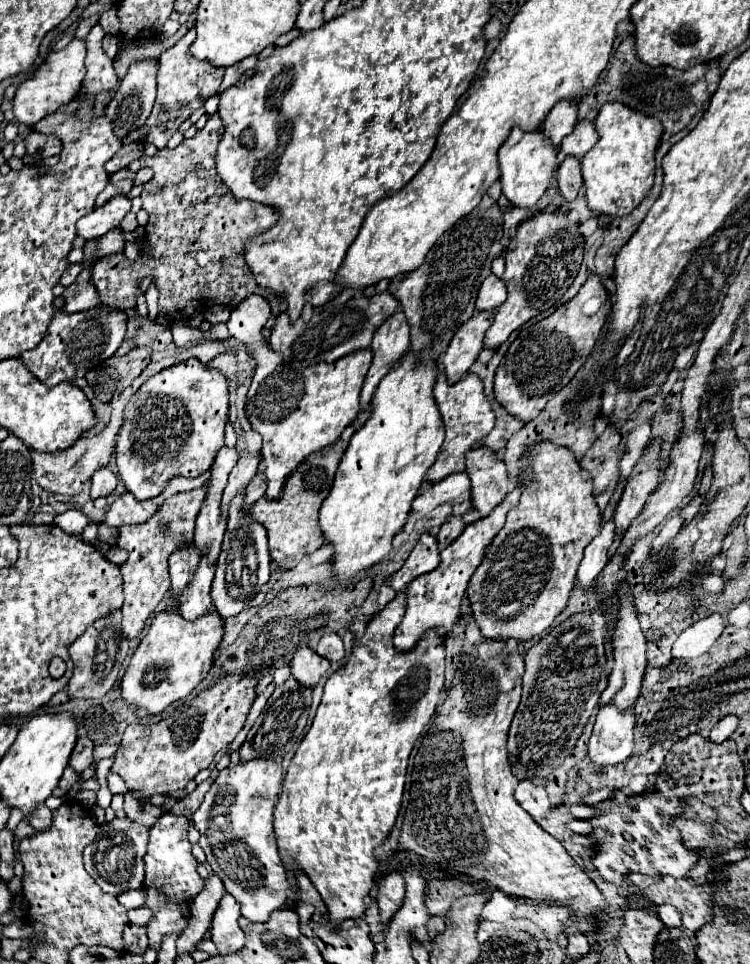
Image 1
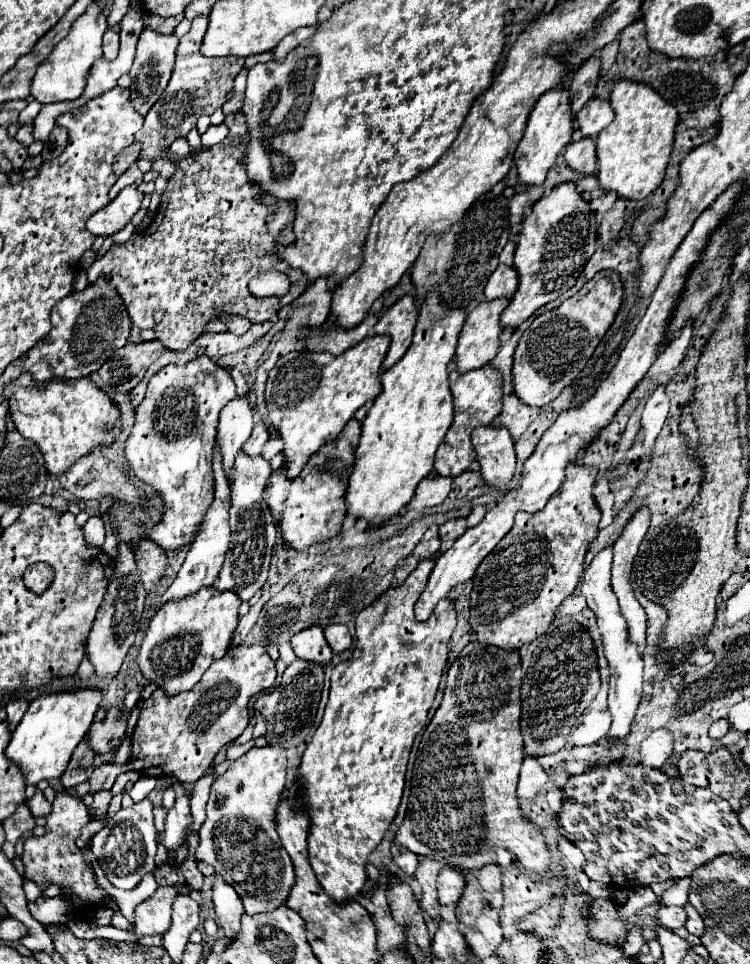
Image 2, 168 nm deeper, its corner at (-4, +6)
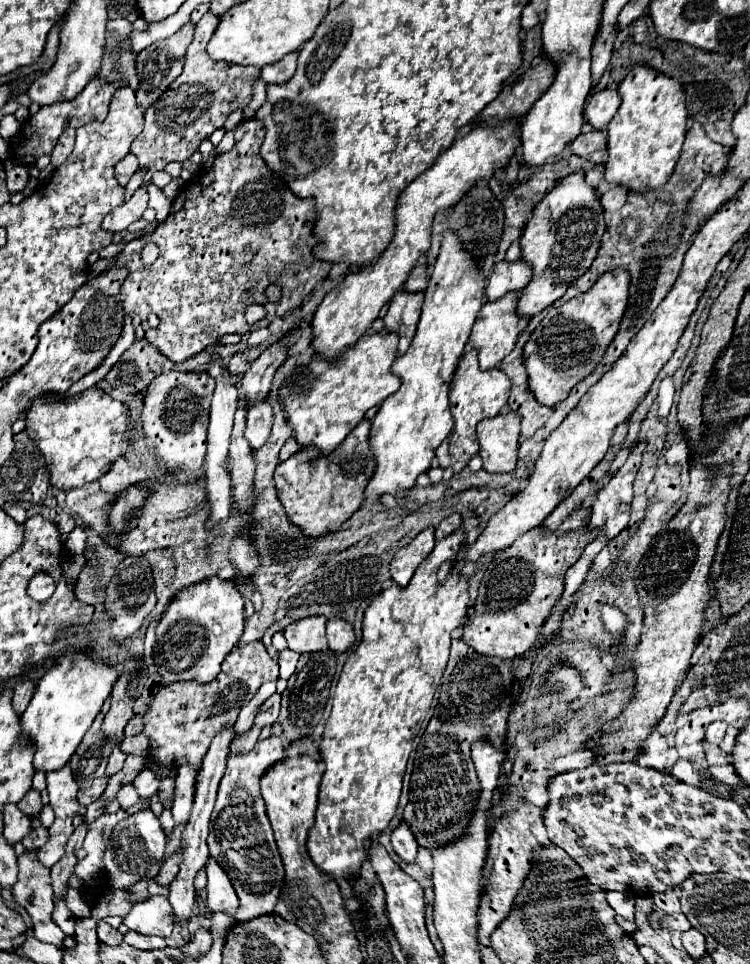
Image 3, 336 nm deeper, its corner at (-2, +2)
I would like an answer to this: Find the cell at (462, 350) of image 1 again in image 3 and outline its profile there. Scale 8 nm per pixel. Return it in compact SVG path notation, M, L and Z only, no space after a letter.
M509 292L495 302L485 302L475 320L475 326L469 338L469 348L479 350L479 366L483 370L497 366L517 344L517 336L521 334L521 328L519 328L521 316L517 314L517 300L519 300L519 292Z

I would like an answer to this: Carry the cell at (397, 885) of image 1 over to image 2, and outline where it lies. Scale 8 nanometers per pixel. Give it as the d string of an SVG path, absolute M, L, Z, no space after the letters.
M395 846L395 852L393 854L393 860L395 864L403 870L405 876L413 876L415 874L415 868L417 868L417 854L409 852L409 850L403 850L399 846Z

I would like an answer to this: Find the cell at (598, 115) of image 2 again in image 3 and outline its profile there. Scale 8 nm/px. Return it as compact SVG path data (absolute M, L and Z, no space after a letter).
M605 88L601 92L595 92L585 108L585 120L595 128L605 128L609 120L617 114L617 108L621 104L621 96L615 88Z

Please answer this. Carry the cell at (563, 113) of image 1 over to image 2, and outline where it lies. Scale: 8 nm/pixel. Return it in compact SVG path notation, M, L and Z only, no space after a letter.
M591 56L587 62L583 62L571 84L569 84L569 100L571 100L571 116L575 116L593 96L595 84L599 78L599 58Z

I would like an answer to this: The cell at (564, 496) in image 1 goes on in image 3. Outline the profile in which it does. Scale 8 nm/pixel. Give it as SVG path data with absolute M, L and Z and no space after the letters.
M577 508L555 532L533 528L519 536L509 548L499 550L489 564L479 596L473 606L473 616L463 626L461 640L475 652L497 658L523 656L537 640L541 626L559 602L565 584L565 572L579 560L589 542L597 538L597 530L587 528L589 510Z

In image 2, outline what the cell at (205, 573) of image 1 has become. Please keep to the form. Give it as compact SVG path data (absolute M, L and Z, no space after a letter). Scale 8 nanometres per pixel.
M213 456L213 472L215 472L215 500L211 504L211 508L207 510L207 516L201 524L201 532L199 536L193 540L187 558L177 574L177 578L173 580L173 584L167 588L167 592L163 594L161 602L169 602L169 600L181 600L183 596L191 596L195 592L199 592L201 588L211 588L221 572L227 548L229 548L229 540L231 540L231 530L229 530L229 486L227 480L223 476L223 468L221 468L221 456Z

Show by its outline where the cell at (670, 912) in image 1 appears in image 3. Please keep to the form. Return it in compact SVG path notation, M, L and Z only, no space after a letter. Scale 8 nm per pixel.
M671 914L671 916L665 916L661 920L661 928L663 930L677 930L677 932L685 932L691 928L689 920L683 916L683 914Z

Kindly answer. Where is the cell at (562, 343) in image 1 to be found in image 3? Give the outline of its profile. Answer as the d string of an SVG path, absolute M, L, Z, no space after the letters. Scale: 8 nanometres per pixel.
M615 268L599 276L595 286L565 302L563 306L551 308L523 350L525 366L529 372L529 388L537 402L553 408L563 402L573 386L587 378L601 362L607 346L613 342L629 298L629 272Z

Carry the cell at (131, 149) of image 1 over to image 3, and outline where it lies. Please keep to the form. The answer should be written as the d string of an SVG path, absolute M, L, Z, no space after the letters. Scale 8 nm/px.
M127 154L117 166L115 166L115 178L121 186L127 186L129 178L139 170L139 164L137 164L137 158L133 154Z

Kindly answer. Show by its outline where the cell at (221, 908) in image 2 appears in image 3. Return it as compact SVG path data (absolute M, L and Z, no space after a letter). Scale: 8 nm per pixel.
M209 856L209 864L205 864L207 872L207 906L213 912L227 912L235 916L237 912L237 894L233 884L229 884L229 876L225 870Z

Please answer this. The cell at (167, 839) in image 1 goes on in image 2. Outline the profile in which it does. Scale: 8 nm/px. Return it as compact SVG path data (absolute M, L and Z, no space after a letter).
M179 780L173 782L173 788L177 794L177 800L175 800L175 806L167 812L165 830L157 838L159 844L165 846L169 852L177 850L183 844L187 832L191 830L191 812L189 812L187 792L179 786Z

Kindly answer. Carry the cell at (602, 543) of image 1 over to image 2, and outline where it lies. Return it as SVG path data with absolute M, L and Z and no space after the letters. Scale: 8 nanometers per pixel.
M605 546L601 552L595 554L591 564L587 564L583 572L583 584L581 584L581 594L587 598L587 606L595 612L597 624L601 628L603 636L603 646L605 646L605 656L609 662L611 670L611 686L609 686L609 714L613 718L611 728L609 728L609 742L611 744L623 744L629 734L631 734L631 724L635 718L635 712L639 708L643 690L641 690L641 678L643 678L643 658L637 652L635 644L627 642L627 622L619 612L617 598L611 590L611 546Z

